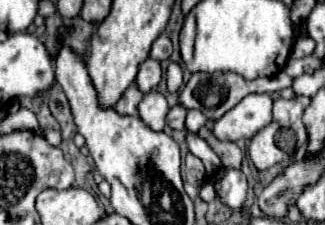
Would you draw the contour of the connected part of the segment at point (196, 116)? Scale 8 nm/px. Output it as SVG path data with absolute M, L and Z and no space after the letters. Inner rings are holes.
M190 110L186 116L186 130L188 132L198 132L200 126L204 126L208 120L204 114L200 114L198 110Z

